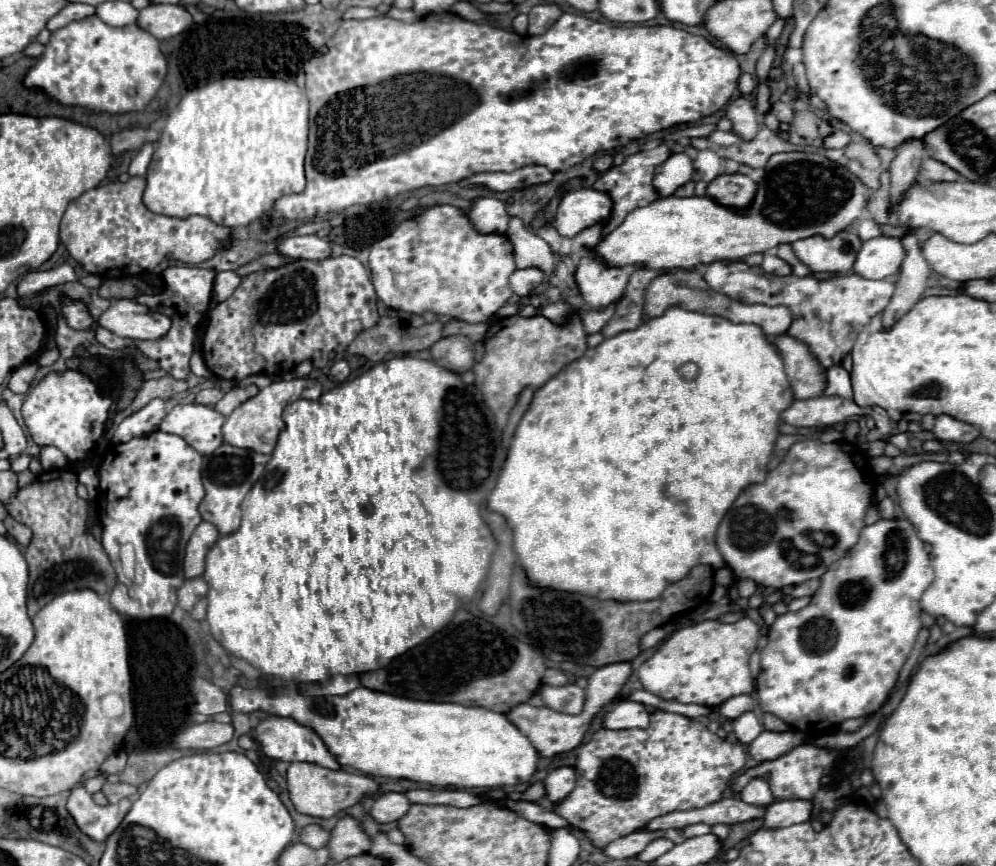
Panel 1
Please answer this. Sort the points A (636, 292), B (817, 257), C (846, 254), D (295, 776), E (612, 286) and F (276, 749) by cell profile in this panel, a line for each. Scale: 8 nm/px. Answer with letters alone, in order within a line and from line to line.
A
B C
D
E
F

